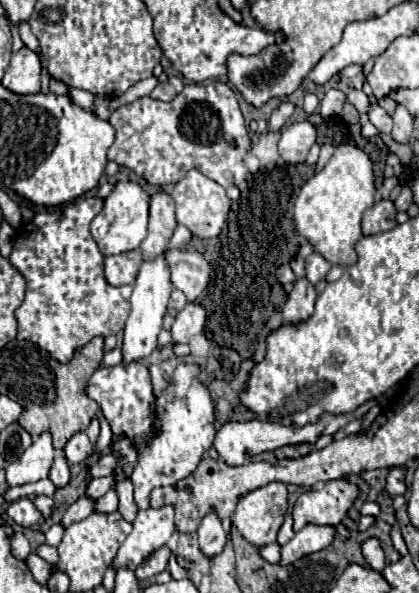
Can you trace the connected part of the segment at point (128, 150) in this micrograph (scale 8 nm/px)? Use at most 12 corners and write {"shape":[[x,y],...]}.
{"shape":[[234,90],[118,106],[108,160],[170,186],[248,176]]}

